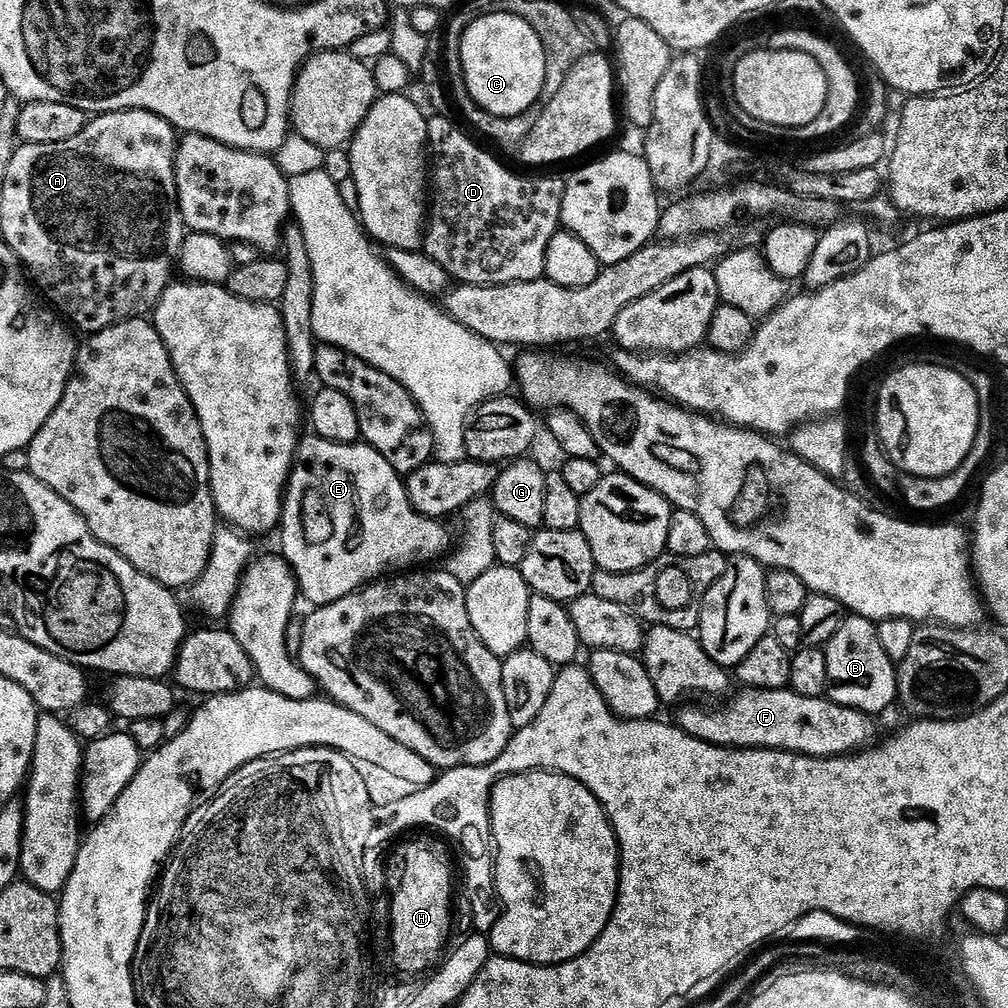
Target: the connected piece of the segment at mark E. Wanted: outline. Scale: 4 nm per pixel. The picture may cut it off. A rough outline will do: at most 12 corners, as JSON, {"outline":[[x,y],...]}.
{"outline":[[308,434],[278,537],[312,606],[449,551],[370,445]]}

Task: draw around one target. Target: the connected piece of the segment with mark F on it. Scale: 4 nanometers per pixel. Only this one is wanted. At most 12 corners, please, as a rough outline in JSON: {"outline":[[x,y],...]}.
{"outline":[[791,687],[679,709],[719,748],[831,758],[877,739],[869,713]]}

